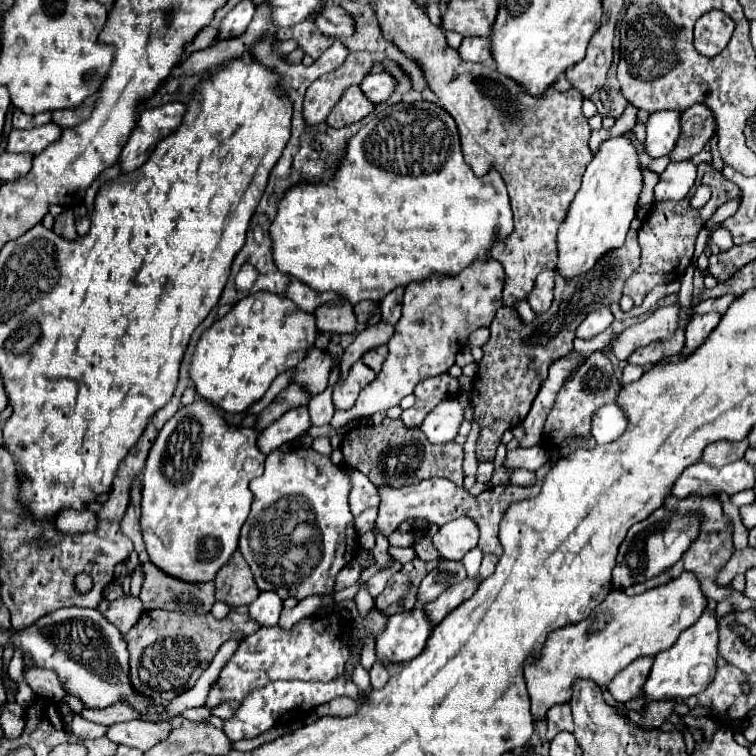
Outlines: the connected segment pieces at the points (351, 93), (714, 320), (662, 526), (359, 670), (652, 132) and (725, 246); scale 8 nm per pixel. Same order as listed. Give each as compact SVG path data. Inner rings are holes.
M351 85L341 101L333 107L333 111L329 113L327 117L327 125L329 127L345 127L345 125L351 125L355 121L361 121L365 119L367 115L371 115L375 111L375 103L369 101L369 97L365 97L365 93L361 93L361 87L359 85Z
M707 313L701 317L695 317L687 329L685 329L685 347L679 353L679 357L687 357L689 353L693 353L697 347L703 345L703 341L711 335L711 331L715 329L715 325L721 321L719 313Z
M659 507L645 521L633 525L627 531L627 537L619 547L617 565L613 569L615 589L625 589L633 583L647 581L647 579L659 575L661 571L665 571L667 567L671 567L673 563L677 563L677 559L681 559L681 553L687 551L691 541L697 537L699 521L701 521L699 515L687 515L685 517L685 515L669 513L663 507Z
M357 665L355 671L353 671L353 683L355 683L357 687L361 687L363 693L367 693L367 691L373 689L373 687L371 687L371 681L369 681L369 673L367 673L361 665Z
M673 111L651 113L647 121L647 141L645 141L645 149L651 157L663 157L673 151L677 135L681 133L679 117L681 113Z
M715 229L715 231L711 233L711 241L713 241L721 251L727 251L734 246L732 235L729 235L729 231L725 231L725 229Z

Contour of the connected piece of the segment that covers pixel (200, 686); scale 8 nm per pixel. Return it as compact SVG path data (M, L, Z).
M227 641L227 643L221 645L221 649L217 651L217 655L215 655L215 659L211 661L211 665L209 665L209 667L203 671L203 675L197 679L195 687L189 689L189 691L185 691L183 695L175 697L175 699L169 703L171 715L177 713L177 711L183 713L185 709L191 709L191 707L201 707L201 705L205 703L205 697L207 697L207 693L209 693L209 687L211 687L213 681L217 679L221 667L229 661L229 655L235 653L237 645L239 645L237 641Z

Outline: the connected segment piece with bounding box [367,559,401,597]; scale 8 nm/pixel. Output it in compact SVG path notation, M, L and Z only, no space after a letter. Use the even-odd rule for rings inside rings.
M393 559L393 565L391 565L389 569L385 569L385 571L377 571L377 573L367 581L367 585L369 585L369 593L371 593L373 597L377 597L377 595L385 589L387 579L389 579L399 567L401 567L401 563L399 563L397 559Z

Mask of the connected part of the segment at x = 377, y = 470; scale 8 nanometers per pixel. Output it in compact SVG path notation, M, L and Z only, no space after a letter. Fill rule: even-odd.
M385 417L379 427L375 425L357 425L353 427L341 443L341 451L347 465L353 465L361 473L365 473L375 485L383 485L383 475L401 475L403 483L417 483L421 479L441 475L453 481L455 485L463 485L463 447L453 443L433 445L421 433L421 429L405 429L401 419Z

